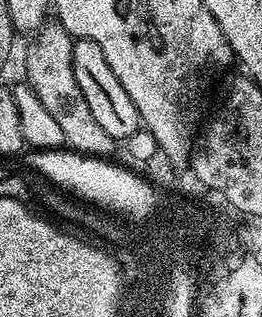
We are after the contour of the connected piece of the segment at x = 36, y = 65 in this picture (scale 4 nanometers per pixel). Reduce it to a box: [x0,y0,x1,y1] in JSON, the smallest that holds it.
[25,20,117,159]

